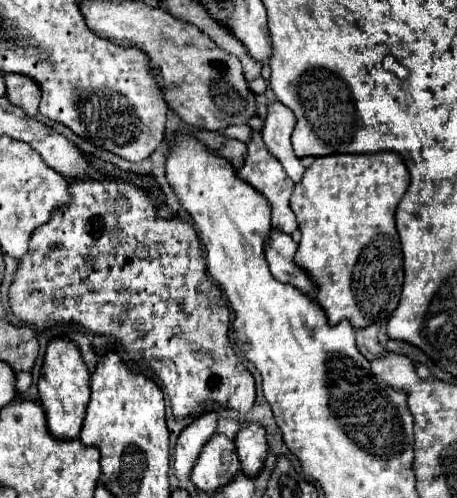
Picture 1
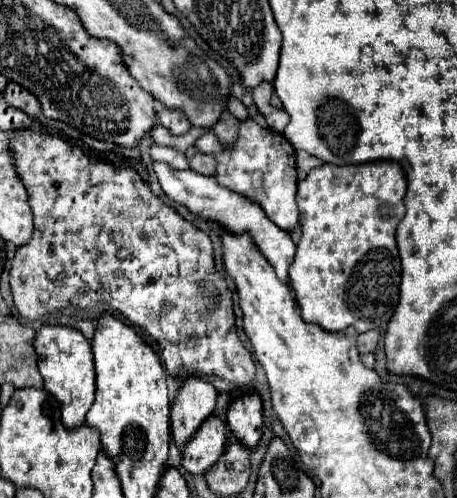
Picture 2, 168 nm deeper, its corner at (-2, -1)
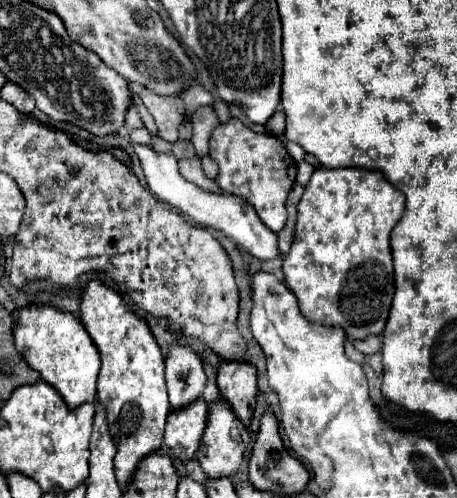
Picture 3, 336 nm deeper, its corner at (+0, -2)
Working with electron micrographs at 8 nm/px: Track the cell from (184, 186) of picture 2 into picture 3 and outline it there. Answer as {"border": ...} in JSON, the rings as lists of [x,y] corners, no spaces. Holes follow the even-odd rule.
{"border":[[[134,144],[134,148],[136,148],[136,154],[138,154],[140,162],[142,162],[148,188],[160,200],[164,200],[166,204],[178,208],[182,214],[190,216],[194,222],[200,222],[206,228],[222,232],[228,240],[232,240],[236,246],[240,246],[244,252],[248,252],[250,256],[254,256],[258,260],[274,260],[274,258],[282,256],[282,252],[278,248],[278,236],[270,228],[266,228],[262,220],[258,220],[256,210],[244,198],[224,194],[224,192],[222,194],[208,192],[208,190],[188,182],[178,172],[176,158],[172,154],[158,154],[152,148],[138,146],[138,144]]]}

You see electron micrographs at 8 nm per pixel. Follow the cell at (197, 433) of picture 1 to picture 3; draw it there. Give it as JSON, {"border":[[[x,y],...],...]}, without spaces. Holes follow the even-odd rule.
{"border":[[[174,346],[166,356],[166,384],[172,410],[180,410],[202,398],[206,374],[202,360],[188,346]]]}

